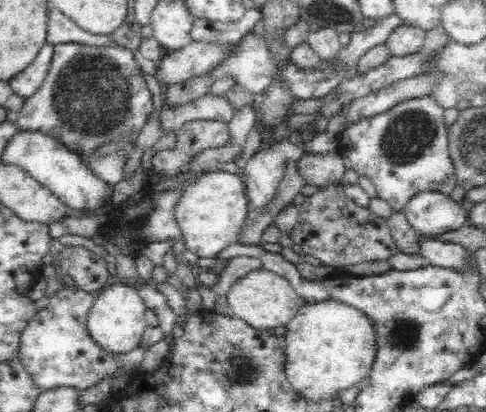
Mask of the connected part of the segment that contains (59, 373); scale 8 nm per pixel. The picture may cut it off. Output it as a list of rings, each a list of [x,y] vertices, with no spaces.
[[[66,284],[49,297],[46,307],[30,317],[21,333],[19,359],[35,385],[46,390],[59,386],[82,390],[112,375],[120,367],[133,369],[132,375],[139,372],[146,346],[138,346],[128,353],[110,353],[92,339],[87,328],[87,315],[94,301],[94,293]]]

